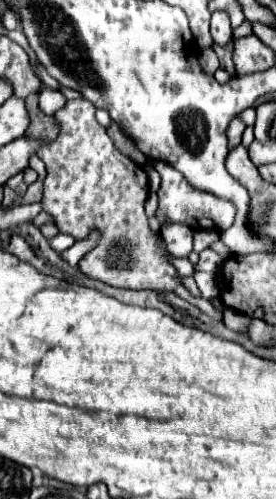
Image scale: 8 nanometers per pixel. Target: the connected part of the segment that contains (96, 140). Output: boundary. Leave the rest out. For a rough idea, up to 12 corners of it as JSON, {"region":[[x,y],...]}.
{"region":[[86,99],[58,113],[42,209],[78,263],[112,287],[192,297],[148,227],[144,167],[122,155]]}

